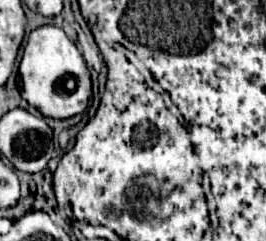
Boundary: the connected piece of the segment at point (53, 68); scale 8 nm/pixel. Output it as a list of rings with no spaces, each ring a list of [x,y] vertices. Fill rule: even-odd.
[[[39,26],[29,34],[19,66],[21,96],[29,106],[47,118],[65,120],[87,110],[91,96],[91,78],[77,46],[57,26]]]

